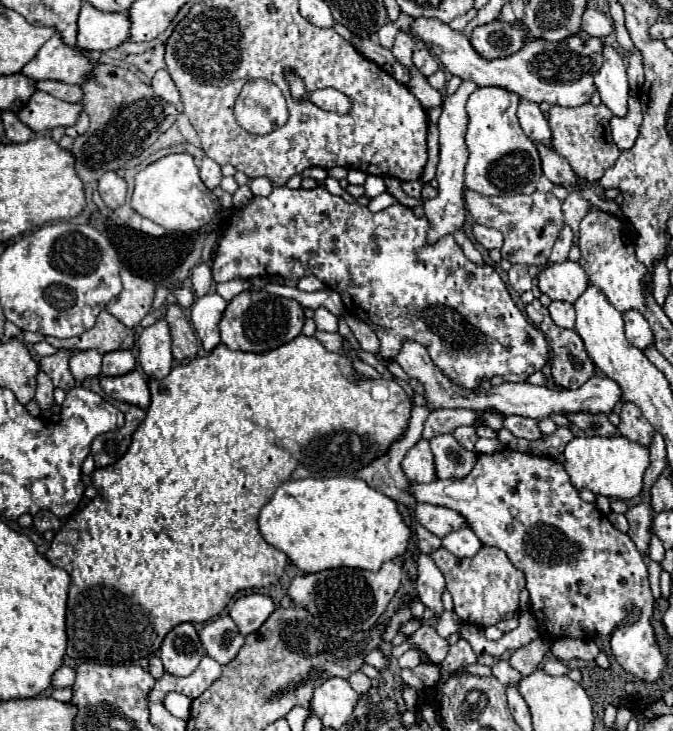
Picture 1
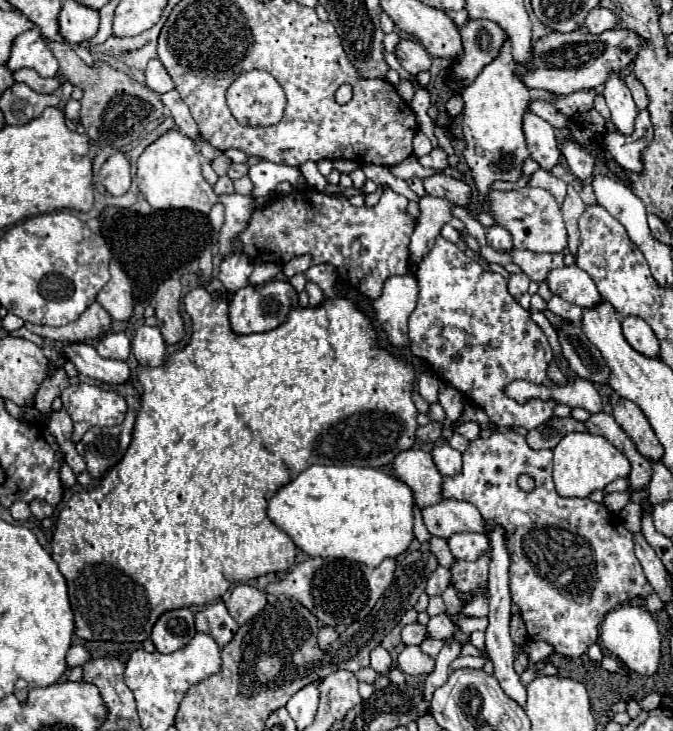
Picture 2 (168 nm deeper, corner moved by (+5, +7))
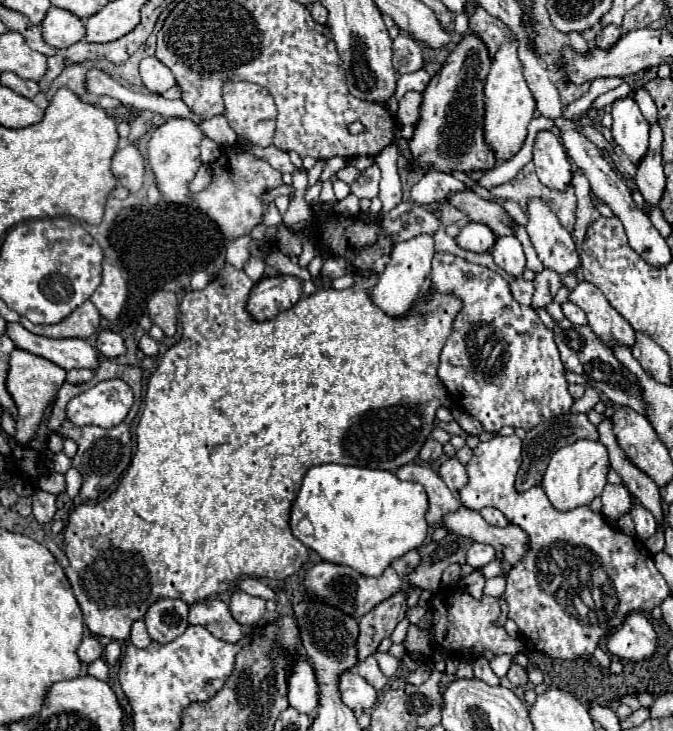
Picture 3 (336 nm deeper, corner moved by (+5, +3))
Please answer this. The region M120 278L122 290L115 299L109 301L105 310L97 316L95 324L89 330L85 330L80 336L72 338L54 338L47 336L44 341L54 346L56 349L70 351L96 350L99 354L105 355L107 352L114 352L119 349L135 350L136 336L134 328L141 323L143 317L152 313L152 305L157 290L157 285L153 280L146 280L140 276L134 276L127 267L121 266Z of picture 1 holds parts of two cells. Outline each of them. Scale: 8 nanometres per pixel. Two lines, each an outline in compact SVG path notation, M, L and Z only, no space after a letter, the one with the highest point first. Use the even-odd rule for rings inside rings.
M121 266L120 278L122 290L115 299L109 301L106 310L126 328L134 329L144 316L153 312L151 308L158 286L153 280L134 276L124 266Z
M103 310L97 316L95 324L80 336L72 338L54 338L47 336L44 341L56 349L70 351L96 350L99 354L114 352L119 349L135 350L136 336L134 330L126 328L115 316Z

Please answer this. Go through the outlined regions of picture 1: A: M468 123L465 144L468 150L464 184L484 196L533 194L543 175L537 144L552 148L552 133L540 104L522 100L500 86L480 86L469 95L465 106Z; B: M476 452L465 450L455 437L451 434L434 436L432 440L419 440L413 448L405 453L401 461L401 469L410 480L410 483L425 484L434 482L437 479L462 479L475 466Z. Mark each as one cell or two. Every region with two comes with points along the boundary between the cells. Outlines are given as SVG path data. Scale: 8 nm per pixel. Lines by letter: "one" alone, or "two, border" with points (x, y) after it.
A: two, border (521, 99), (517, 106), (517, 121), (523, 134), (536, 144)
B: two, border (430, 441), (429, 446), (437, 478)

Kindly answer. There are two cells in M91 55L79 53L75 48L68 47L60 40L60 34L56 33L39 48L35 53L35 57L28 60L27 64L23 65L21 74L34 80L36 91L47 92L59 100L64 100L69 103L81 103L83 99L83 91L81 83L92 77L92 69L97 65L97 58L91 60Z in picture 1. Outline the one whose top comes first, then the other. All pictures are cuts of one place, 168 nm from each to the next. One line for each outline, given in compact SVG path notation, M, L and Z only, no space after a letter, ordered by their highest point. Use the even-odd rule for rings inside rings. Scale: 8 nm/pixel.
M56 33L39 48L35 57L23 65L21 74L34 82L41 80L57 80L65 84L81 85L92 77L92 69L97 65L97 58L79 53L75 48L68 47Z
M41 80L35 84L36 91L47 92L59 100L69 103L81 103L83 91L80 85L65 84L57 80Z

